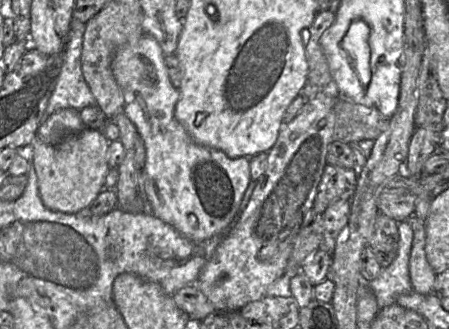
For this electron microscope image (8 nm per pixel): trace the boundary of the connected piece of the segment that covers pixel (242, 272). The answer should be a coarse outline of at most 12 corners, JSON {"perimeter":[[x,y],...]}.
{"perimeter":[[338,90],[283,124],[200,271],[215,312],[285,274],[333,141]]}

